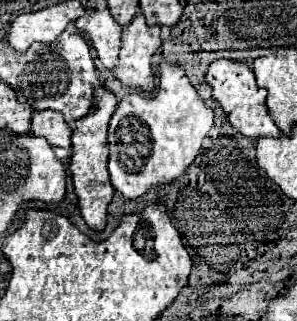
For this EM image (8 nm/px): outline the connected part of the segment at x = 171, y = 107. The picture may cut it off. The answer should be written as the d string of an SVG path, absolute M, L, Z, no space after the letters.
M161 63L159 71L159 89L123 97L109 123L111 185L129 201L143 197L151 187L167 185L183 177L213 127L213 111L197 95L183 67Z

